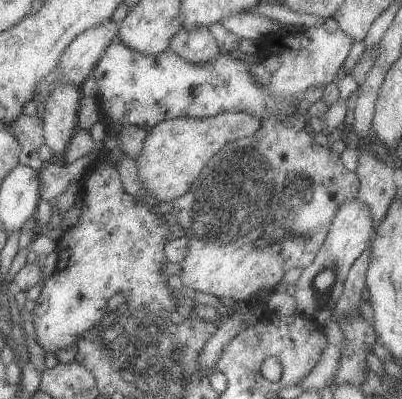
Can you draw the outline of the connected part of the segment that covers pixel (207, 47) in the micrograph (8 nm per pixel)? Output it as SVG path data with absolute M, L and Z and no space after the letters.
M204 26L181 28L172 38L169 49L192 64L214 62L222 54L210 28Z

